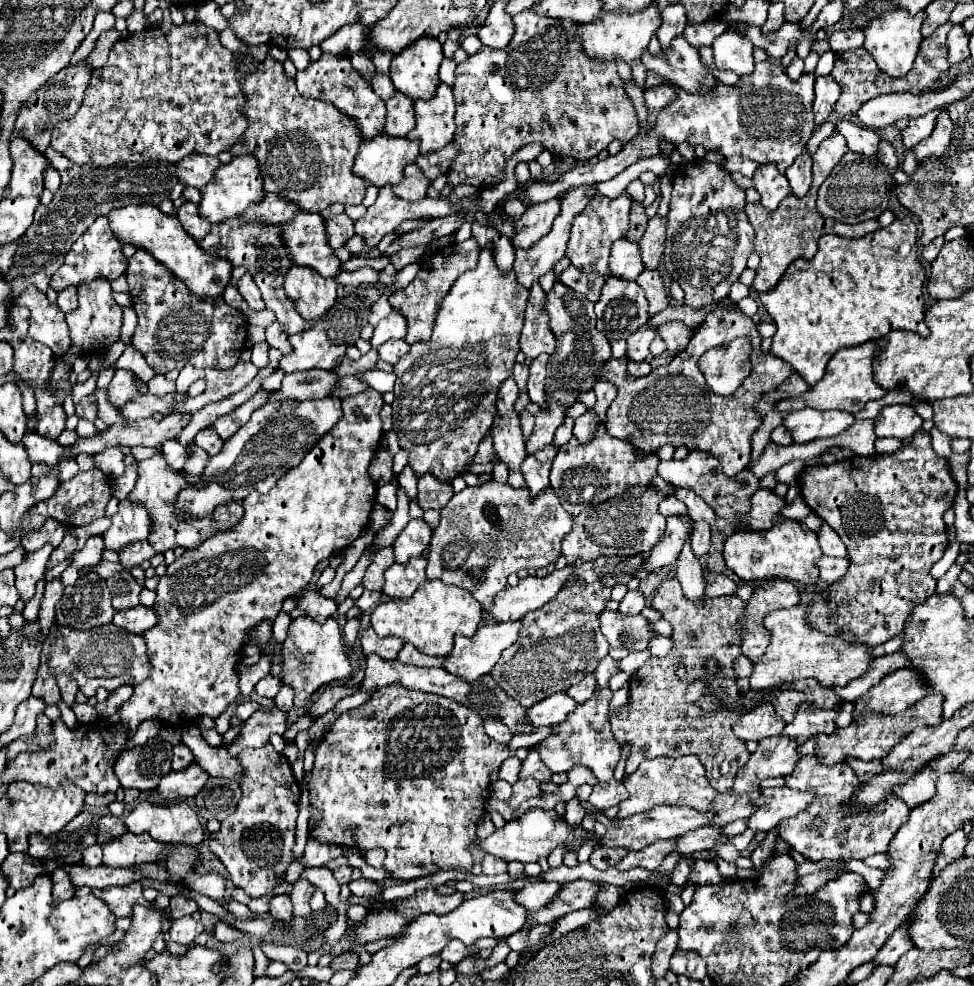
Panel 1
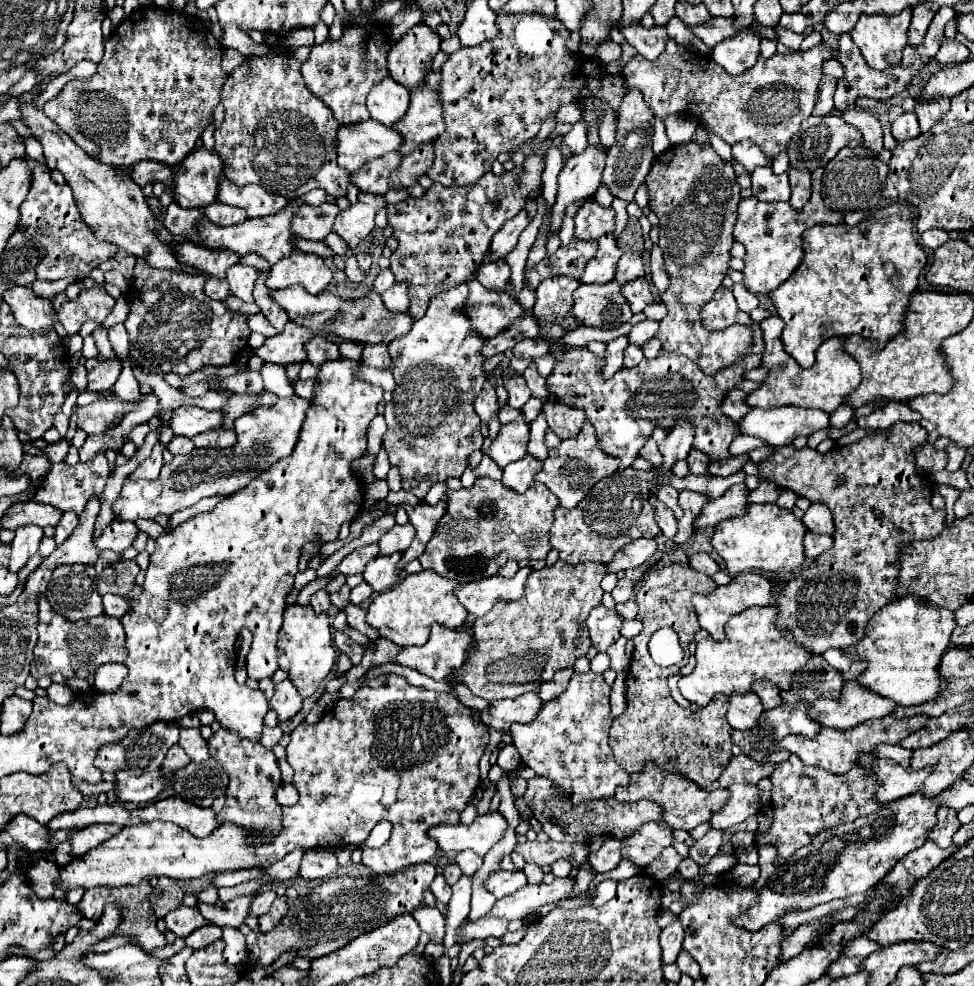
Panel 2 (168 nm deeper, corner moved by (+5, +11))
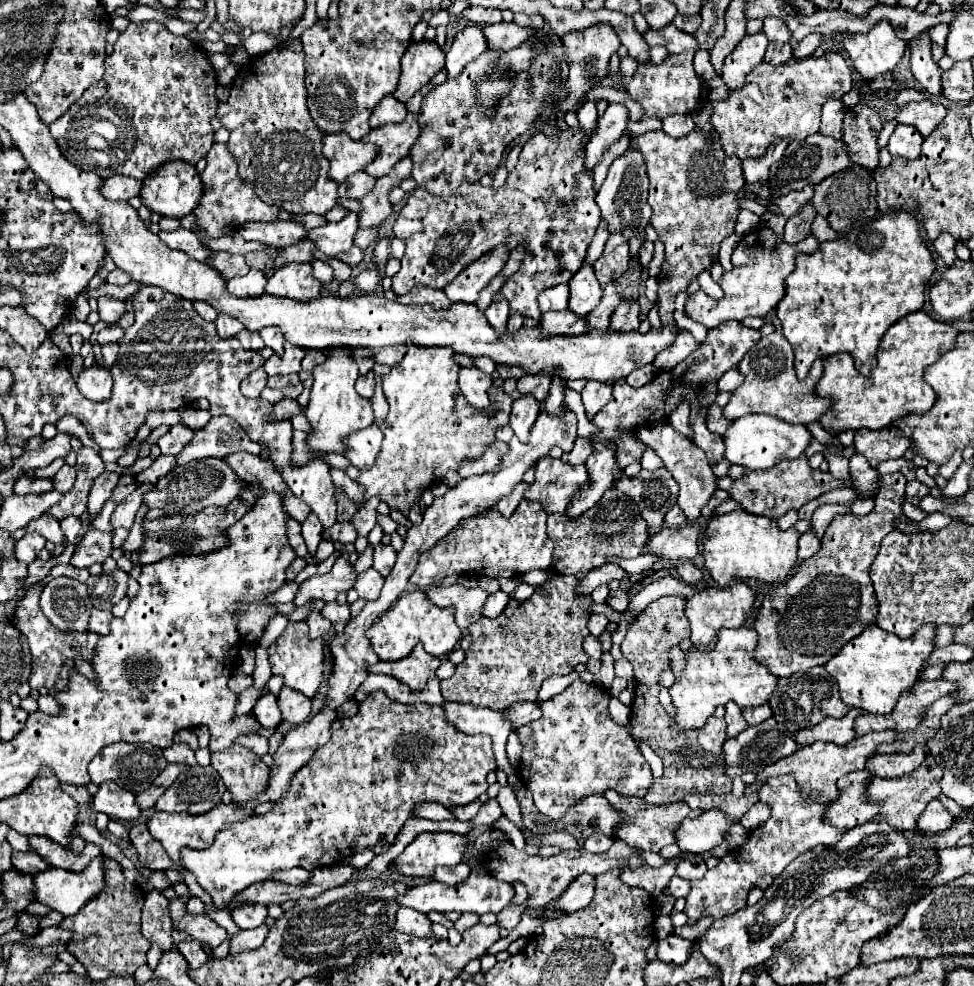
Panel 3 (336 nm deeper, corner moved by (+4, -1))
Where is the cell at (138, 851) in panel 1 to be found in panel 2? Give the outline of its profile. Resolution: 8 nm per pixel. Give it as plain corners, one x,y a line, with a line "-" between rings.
92,824
84,830
74,832
74,836
70,838
74,858
82,858
84,854
88,854
98,844
110,840
110,836
116,836
120,830
122,828
118,824

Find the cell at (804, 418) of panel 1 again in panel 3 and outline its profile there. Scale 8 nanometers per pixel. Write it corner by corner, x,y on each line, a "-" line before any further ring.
747,414
739,420
733,420
727,432
723,434
725,458
731,464
739,464
749,470
769,470
775,464
779,464
779,460
801,456
811,438
813,436
807,432
805,426
793,426
765,414

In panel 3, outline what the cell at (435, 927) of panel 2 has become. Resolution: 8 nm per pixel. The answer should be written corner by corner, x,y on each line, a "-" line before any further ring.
399,908
395,920
395,930
415,936
429,936
431,934
431,920
427,920
425,914
415,912
413,908

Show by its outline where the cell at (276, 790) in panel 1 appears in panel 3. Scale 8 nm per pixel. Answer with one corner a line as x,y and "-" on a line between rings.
245,746
211,752
211,766
219,772
225,786
233,794
233,804
245,804
263,792
269,768
261,758

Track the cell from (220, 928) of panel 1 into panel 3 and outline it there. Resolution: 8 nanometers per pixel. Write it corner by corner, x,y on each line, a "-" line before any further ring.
183,940
183,942
179,942
177,944
177,950
189,960
189,968
199,968
201,964
205,964
207,962
207,954
205,954
205,950
201,948
201,944
197,944
195,940

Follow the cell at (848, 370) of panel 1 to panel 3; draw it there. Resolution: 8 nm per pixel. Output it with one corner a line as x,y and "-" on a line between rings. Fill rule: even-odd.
779,332
761,336
759,344
755,344
755,348
751,348
743,356
737,370
745,376
745,380
731,392
731,400
723,408
723,416
727,420
735,420
745,414
769,414
789,424
809,424
817,422
819,416
827,412
831,406
831,400
819,398
815,394
815,386
823,376
823,360
815,360
815,364
807,374
807,380
797,380
793,368
793,356
789,352
789,342
-
787,418
809,418
809,420
787,420

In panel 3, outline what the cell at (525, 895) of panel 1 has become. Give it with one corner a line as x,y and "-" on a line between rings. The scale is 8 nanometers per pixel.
473,866
469,878
457,886
449,886
449,884
431,880
431,882
421,884
421,886
411,886
405,894
399,894
395,900
401,906
415,908
417,912
423,912
423,914
433,912
433,910
435,912
457,910
457,912
477,912
481,916
487,912
493,912
493,914
501,912
505,906
509,906
513,894
515,894
515,890
511,884
503,884
501,880
495,880
493,876
487,876
483,870
477,870
477,866

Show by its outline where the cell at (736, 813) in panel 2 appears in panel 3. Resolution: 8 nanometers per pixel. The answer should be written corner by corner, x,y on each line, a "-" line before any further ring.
715,810
703,812
697,818
687,818
679,826
679,830
675,830
677,846
681,848
681,852
707,852
723,842
723,832
731,824
733,822
727,820
727,816

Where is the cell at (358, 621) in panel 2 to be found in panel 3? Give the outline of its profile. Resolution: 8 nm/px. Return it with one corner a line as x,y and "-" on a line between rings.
327,602
321,610
321,616
329,618
331,622
349,620
349,606
347,604
337,604
337,602

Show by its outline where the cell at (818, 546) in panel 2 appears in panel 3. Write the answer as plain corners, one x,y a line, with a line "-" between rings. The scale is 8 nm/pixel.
809,530
799,538
799,560
811,558
819,550
819,538

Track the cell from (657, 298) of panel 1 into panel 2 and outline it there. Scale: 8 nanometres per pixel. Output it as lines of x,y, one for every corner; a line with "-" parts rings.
646,276
624,284
624,288
626,288
626,298
630,298
630,308
634,308
634,312
642,312
648,304
654,302
654,294
650,290

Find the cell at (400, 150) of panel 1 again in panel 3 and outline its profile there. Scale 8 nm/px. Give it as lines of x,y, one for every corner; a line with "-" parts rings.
343,134
323,136
323,156
329,160
329,176
335,182
343,182
347,176
359,172
375,156
373,144
351,140

